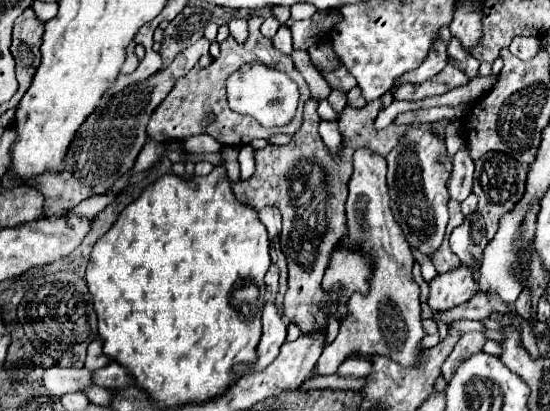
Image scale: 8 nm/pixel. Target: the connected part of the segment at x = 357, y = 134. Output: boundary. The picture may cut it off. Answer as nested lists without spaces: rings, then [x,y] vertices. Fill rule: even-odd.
[[[380,99],[369,102],[363,109],[345,107],[350,113],[345,149],[333,159],[319,137],[317,123],[321,119],[303,119],[303,125],[287,145],[267,145],[255,151],[257,171],[251,179],[233,185],[233,191],[241,203],[249,203],[257,209],[265,205],[277,205],[283,213],[283,231],[279,237],[281,251],[289,263],[289,289],[285,295],[285,315],[291,323],[297,323],[303,333],[313,331],[317,325],[327,327],[327,315],[323,313],[327,293],[321,287],[325,269],[333,251],[345,241],[345,199],[347,181],[351,177],[351,153],[355,147],[367,147],[374,153],[387,157],[387,153],[399,143],[397,127],[386,127],[383,131],[373,129],[373,119],[383,108]]]

